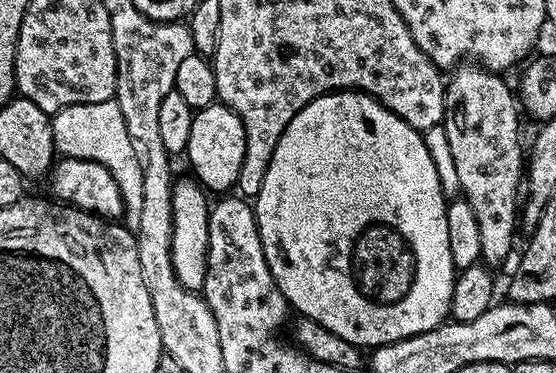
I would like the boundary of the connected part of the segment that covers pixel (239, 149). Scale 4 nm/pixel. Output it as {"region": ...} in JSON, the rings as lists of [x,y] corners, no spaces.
{"region":[[[219,102],[199,109],[194,126],[190,126],[190,142],[186,153],[186,159],[192,163],[191,175],[209,193],[224,194],[236,188],[236,179],[242,170],[242,158],[246,158],[246,130],[238,114]]]}

